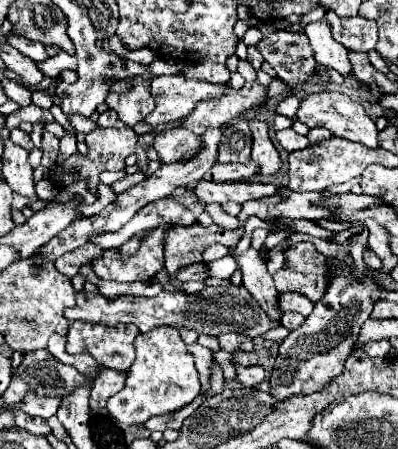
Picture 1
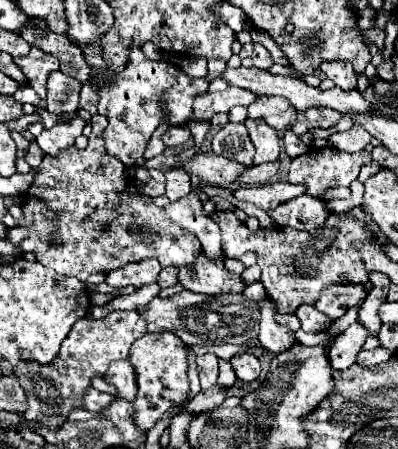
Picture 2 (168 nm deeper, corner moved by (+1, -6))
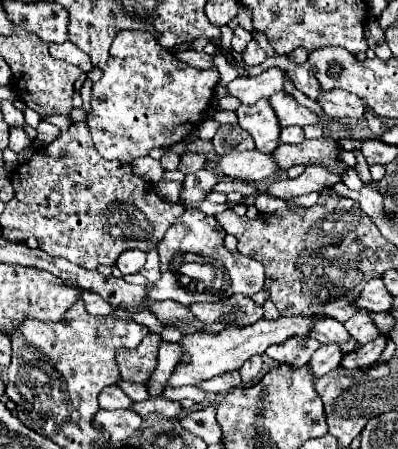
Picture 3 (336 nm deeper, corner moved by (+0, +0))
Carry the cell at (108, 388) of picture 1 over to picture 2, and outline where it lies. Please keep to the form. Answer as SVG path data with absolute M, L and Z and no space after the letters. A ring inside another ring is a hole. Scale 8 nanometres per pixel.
M128 359L112 363L112 367L104 375L104 379L108 385L116 387L116 391L118 391L116 397L126 399L126 401L132 401L136 397L136 375L134 375Z

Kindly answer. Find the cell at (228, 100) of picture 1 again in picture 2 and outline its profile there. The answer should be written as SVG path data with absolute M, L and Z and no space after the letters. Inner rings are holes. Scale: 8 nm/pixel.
M260 95L256 99L256 103L248 105L248 117L250 119L264 119L270 127L284 131L296 123L298 113L284 97Z

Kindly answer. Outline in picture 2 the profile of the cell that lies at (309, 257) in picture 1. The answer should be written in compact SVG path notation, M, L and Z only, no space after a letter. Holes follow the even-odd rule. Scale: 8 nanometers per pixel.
M342 283L342 285L328 285L322 289L314 307L328 315L332 321L340 319L350 307L354 307L360 299L364 299L366 289L358 283Z

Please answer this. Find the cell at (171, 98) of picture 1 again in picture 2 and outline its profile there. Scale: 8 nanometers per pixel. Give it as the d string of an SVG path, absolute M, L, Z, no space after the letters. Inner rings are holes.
M228 87L226 91L220 93L202 93L196 95L194 105L192 105L192 115L186 123L194 123L194 121L210 121L214 117L214 113L228 113L234 105L244 105L248 107L258 95L254 95L252 91L240 89L240 87Z

